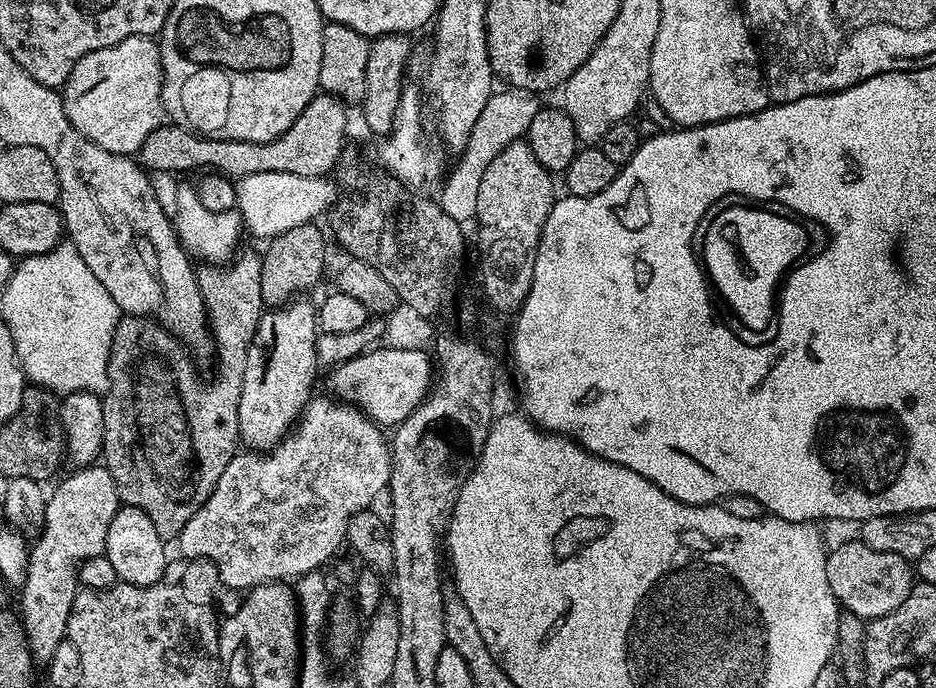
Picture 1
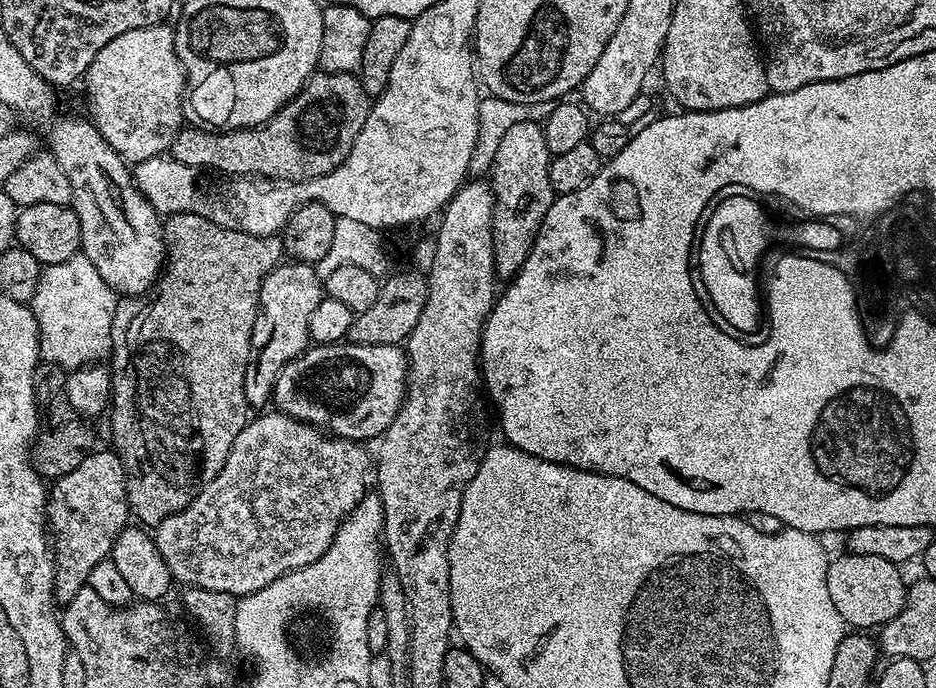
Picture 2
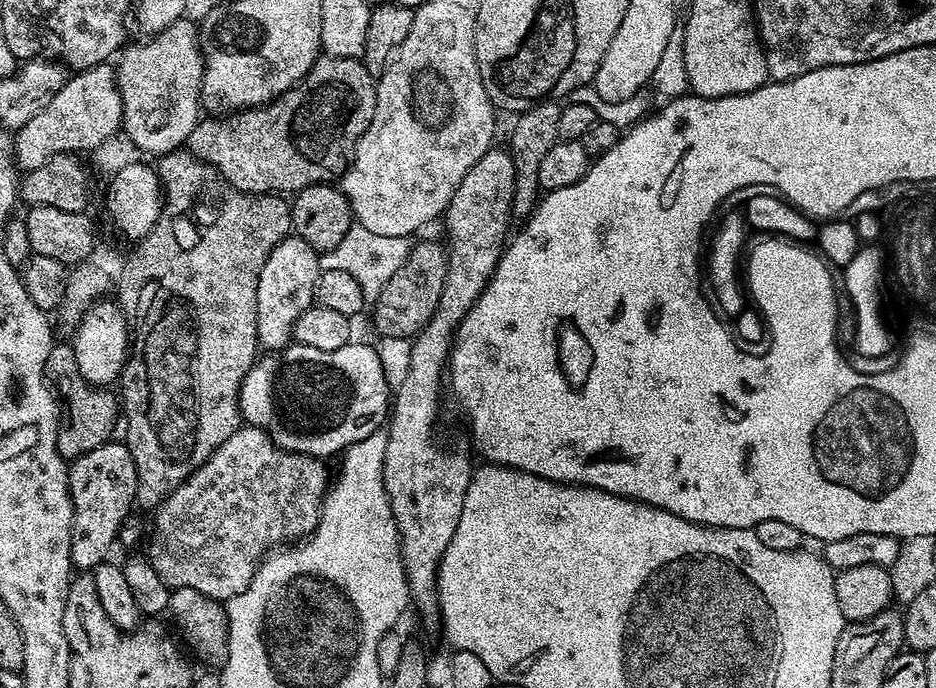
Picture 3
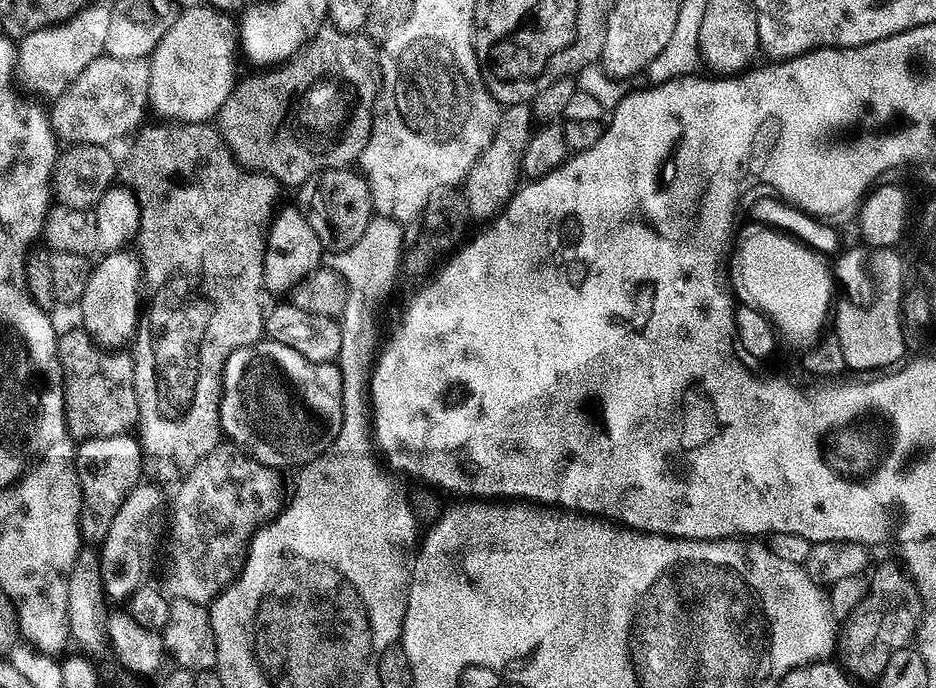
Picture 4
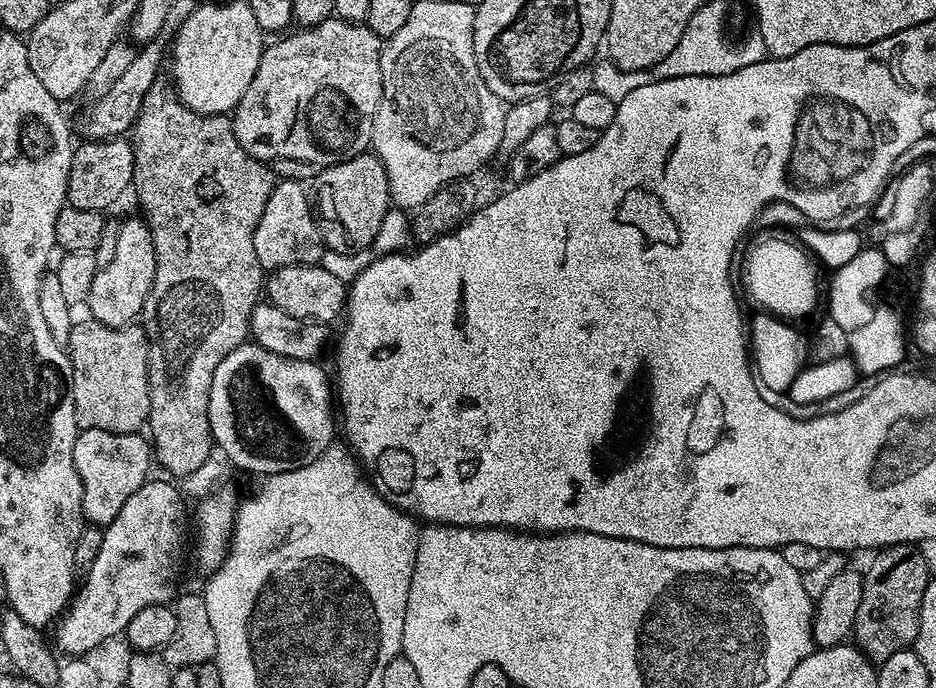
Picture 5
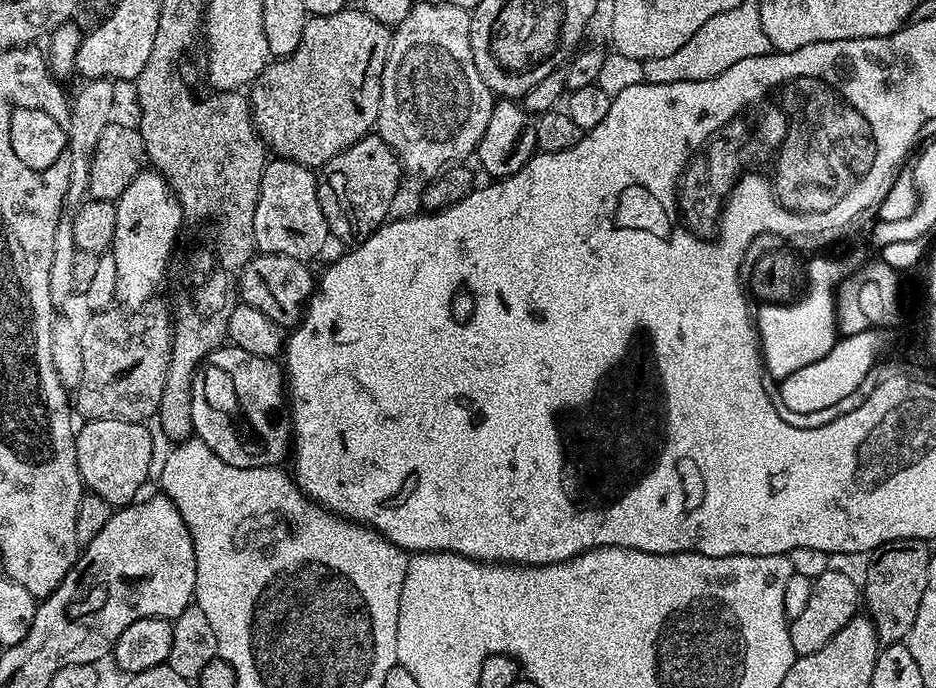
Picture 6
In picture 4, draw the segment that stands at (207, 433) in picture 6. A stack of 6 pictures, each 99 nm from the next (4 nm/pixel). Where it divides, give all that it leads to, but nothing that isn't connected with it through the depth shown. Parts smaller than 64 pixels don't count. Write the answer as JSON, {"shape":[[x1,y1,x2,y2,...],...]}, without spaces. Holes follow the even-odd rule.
{"shape":[[263,339,235,351,224,367,220,426,235,447,277,470,301,468,330,448,344,414,344,376,335,363,314,363,282,343]]}

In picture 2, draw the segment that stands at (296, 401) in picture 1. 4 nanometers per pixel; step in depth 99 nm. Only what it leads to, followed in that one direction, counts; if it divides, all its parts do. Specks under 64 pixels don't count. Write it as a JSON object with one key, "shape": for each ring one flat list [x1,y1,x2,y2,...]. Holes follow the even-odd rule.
{"shape":[[281,262,262,282,258,310,250,338,250,362,246,366,246,402,249,409,260,410,273,399,273,388,282,370,292,359,310,347,310,317,322,298,322,279,311,264]]}

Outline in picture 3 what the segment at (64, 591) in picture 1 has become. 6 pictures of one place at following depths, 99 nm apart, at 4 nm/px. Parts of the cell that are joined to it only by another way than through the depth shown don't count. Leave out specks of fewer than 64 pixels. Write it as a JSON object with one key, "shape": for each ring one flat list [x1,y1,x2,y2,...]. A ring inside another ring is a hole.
{"shape":[[109,442,98,446,98,450,90,450,90,454,82,454,77,460,71,461,68,469,68,489,72,499,72,541,70,554,72,566,76,570,95,570,97,566,105,563,112,552,112,543,118,540,125,527,128,515,136,504,136,487,138,474,134,466,134,458,130,454,127,443]]}

